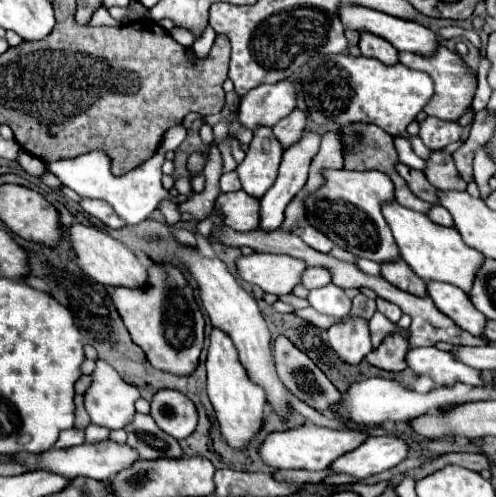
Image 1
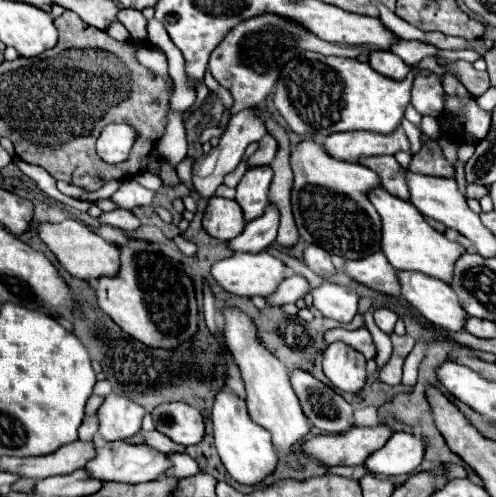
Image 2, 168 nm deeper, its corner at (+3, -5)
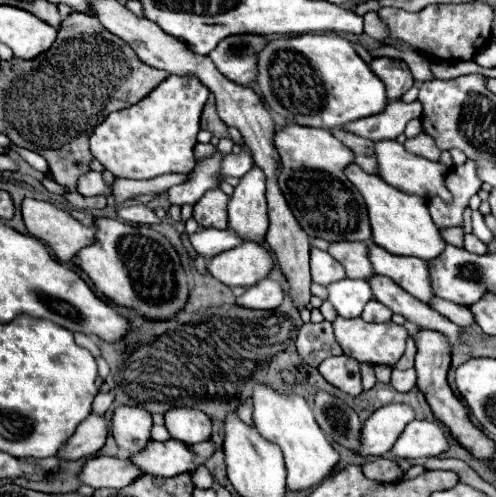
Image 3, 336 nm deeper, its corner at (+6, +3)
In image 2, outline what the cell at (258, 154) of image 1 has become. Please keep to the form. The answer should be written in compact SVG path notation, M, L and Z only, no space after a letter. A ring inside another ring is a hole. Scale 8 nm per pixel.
M271 166L249 168L237 184L237 202L243 208L247 222L261 216L267 206L267 188L271 184Z

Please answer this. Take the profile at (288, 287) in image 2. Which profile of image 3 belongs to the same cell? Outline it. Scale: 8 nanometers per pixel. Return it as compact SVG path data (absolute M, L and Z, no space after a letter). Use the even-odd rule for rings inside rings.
M264 278L258 284L250 286L242 296L238 296L236 304L252 310L274 310L282 304L282 298L284 298L282 286L270 278Z

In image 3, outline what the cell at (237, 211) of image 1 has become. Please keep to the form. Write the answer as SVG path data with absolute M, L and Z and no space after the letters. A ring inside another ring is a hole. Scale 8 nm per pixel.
M220 188L208 190L194 206L194 220L204 228L218 228L218 230L228 228L226 216L228 200L230 198Z

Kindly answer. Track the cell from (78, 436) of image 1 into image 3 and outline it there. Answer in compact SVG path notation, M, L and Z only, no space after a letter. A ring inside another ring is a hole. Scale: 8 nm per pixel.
M98 392L98 396L94 398L94 404L92 404L92 414L104 416L112 402L114 402L114 394L112 392Z

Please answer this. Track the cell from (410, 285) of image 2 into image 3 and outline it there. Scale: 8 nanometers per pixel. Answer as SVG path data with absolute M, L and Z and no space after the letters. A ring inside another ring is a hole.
M368 242L368 258L376 274L392 278L400 288L404 288L414 298L426 304L434 298L428 278L428 266L424 260L390 254L374 242Z

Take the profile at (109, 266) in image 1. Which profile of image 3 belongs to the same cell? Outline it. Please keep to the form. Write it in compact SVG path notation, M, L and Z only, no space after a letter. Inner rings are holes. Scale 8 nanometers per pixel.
M24 198L22 202L22 218L26 224L26 230L30 236L34 236L36 240L42 240L42 244L46 244L50 248L50 252L60 260L60 262L68 262L72 260L80 248L90 246L94 242L94 230L88 226L82 226L78 220L74 220L68 212L56 208L50 202L44 200L36 200L36 198Z

